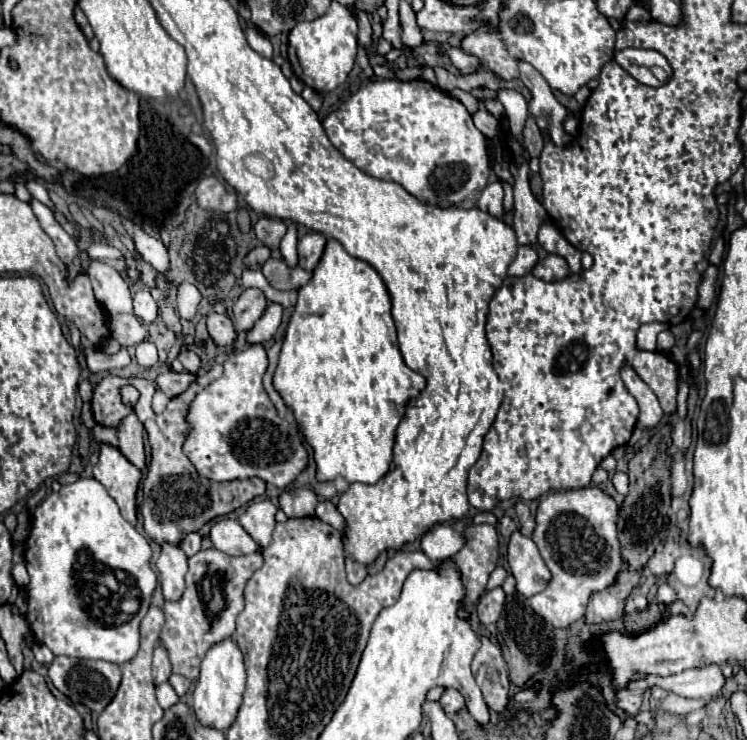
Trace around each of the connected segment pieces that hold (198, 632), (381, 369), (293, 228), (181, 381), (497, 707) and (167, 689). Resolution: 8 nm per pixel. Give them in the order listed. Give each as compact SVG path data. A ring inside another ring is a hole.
M201 549L199 553L195 553L193 557L189 557L189 571L185 575L185 593L179 601L165 601L163 605L163 613L165 613L165 625L161 631L161 643L169 653L171 665L173 665L173 673L185 675L187 679L197 679L199 677L199 663L205 655L205 651L217 643L223 641L227 637L233 635L235 631L235 617L243 611L243 589L247 579L263 565L263 555L261 551L251 553L251 555L241 555L241 557L231 557L221 553L219 549Z
M327 239L319 265L313 269L309 283L297 293L297 305L287 325L273 385L293 409L307 443L313 447L319 481L341 475L349 483L359 481L371 485L387 473L395 429L407 401L425 387L425 377L409 369L401 357L397 329L391 317L391 295L381 275L367 261L351 257L337 239Z
M295 223L287 227L285 237L281 239L281 255L287 265L291 267L297 265L297 225Z
M171 371L171 375L159 375L157 377L157 386L163 393L165 393L165 383L171 383L171 389L173 389L173 397L183 393L191 383L195 381L195 375L193 373L177 373L177 371Z
M481 637L481 649L477 651L471 663L471 671L485 697L485 703L493 711L503 713L503 709L509 703L507 665L501 657L501 649L493 645L487 637Z
M169 681L157 685L157 701L159 701L159 705L161 705L163 709L169 709L171 705L175 705L177 699L179 699L179 697L177 697L177 693L175 693L175 689L171 687Z

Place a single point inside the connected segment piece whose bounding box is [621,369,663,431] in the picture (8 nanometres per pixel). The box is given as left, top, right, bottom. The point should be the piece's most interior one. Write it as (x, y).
(651, 413)

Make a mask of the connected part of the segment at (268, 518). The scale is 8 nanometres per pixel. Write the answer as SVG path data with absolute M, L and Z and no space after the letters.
M265 496L254 498L241 513L239 523L243 529L259 543L261 549L265 549L271 543L271 533L275 527L275 511L277 507Z

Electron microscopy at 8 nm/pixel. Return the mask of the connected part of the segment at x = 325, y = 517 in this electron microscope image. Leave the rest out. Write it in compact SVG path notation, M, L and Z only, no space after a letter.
M321 501L321 503L317 505L315 515L317 515L321 521L325 521L325 523L333 525L333 527L335 527L335 529L339 529L339 531L343 531L343 527L345 527L343 517L339 515L337 507L335 507L331 501Z

